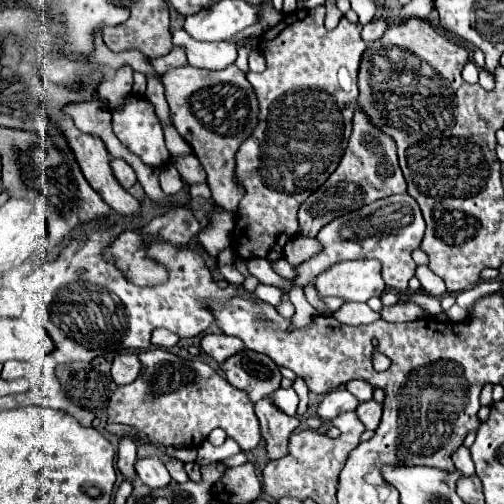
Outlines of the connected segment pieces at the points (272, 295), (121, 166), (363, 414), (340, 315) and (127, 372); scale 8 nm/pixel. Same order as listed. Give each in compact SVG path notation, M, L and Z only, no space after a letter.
M260 283L260 285L256 287L254 295L256 295L258 299L262 299L262 301L274 305L274 307L282 303L282 291L276 289L276 287L270 287L270 285L262 285L262 283Z
M112 159L112 171L114 171L114 177L120 181L120 185L124 189L130 189L136 183L134 169L126 161L122 161L122 159Z
M374 399L360 403L356 409L356 415L366 425L366 429L376 429L382 417L382 403L376 403Z
M346 303L342 309L332 313L340 323L364 325L380 319L380 311L372 311L366 303Z
M120 353L112 363L112 379L116 385L128 385L140 375L140 359L136 353Z

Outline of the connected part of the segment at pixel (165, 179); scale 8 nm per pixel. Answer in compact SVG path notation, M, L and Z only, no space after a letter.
M166 165L160 169L160 187L166 195L176 195L184 187L184 181L180 179L180 173L174 165Z

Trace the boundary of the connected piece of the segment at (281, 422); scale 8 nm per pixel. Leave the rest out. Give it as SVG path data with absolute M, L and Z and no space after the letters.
M270 397L256 403L256 417L260 421L260 435L266 441L266 451L270 459L280 459L288 455L288 439L292 431L300 425L296 417L284 415L270 403Z

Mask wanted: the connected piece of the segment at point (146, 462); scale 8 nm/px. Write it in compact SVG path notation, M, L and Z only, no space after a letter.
M156 455L138 459L136 461L136 473L138 473L140 481L152 489L166 487L170 483L170 473L168 473L166 465L160 461L160 457L156 457Z

